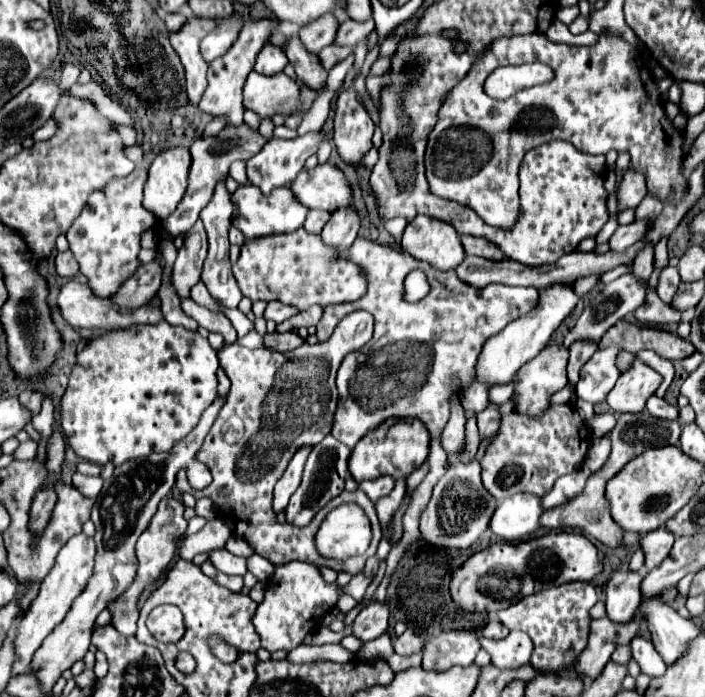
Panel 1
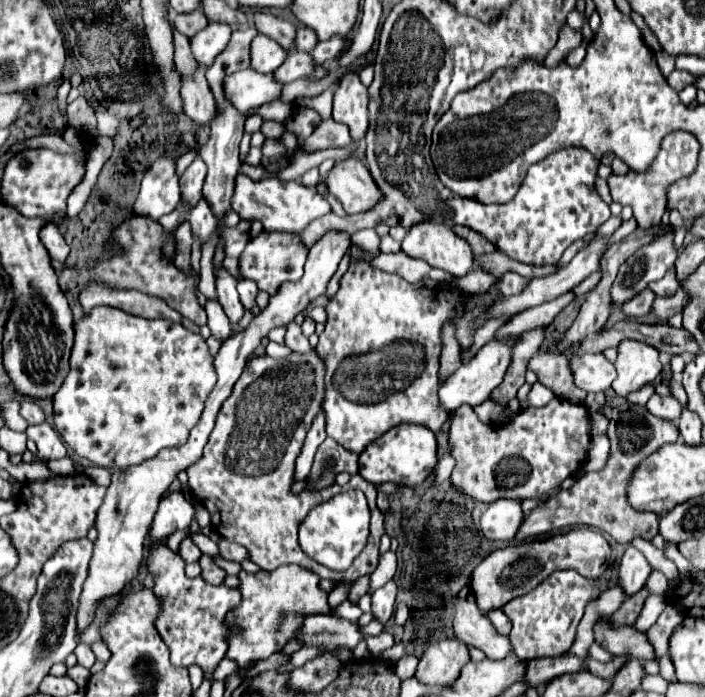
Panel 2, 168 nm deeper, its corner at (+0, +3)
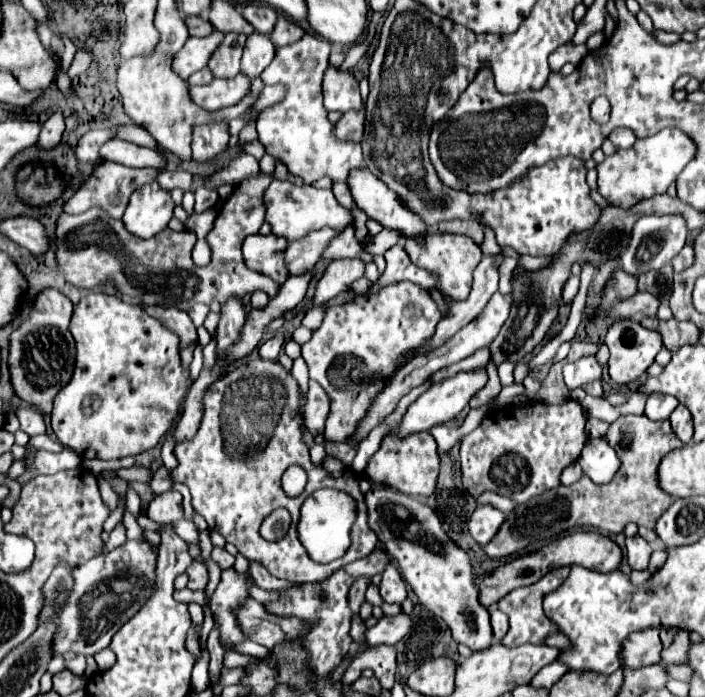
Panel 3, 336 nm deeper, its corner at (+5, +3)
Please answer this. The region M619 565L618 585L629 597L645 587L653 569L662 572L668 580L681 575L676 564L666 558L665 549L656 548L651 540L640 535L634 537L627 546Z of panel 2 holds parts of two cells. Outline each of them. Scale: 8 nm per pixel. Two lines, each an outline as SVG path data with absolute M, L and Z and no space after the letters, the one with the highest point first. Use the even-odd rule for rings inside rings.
M638 535L632 539L630 545L634 548L638 548L646 556L646 560L650 563L650 566L654 570L658 570L667 577L668 580L673 580L680 577L680 572L676 564L666 558L665 549L658 549L652 544L651 540L646 540L642 536Z
M628 545L619 564L619 584L626 595L632 597L645 587L648 576L653 571L646 556L638 548Z

